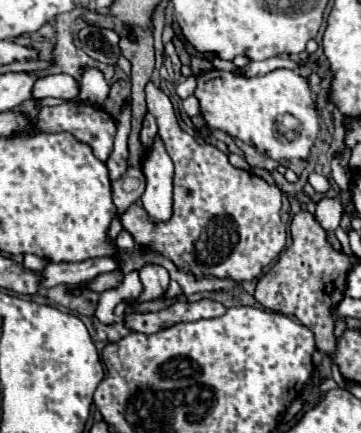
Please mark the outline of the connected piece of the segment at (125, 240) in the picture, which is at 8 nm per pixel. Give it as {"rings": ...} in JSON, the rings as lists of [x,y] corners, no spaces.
{"rings":[[[123,229],[119,235],[117,235],[117,239],[115,239],[115,243],[117,243],[117,247],[121,249],[121,251],[125,251],[125,253],[129,253],[133,247],[135,247],[135,241],[133,241],[133,237]]]}

